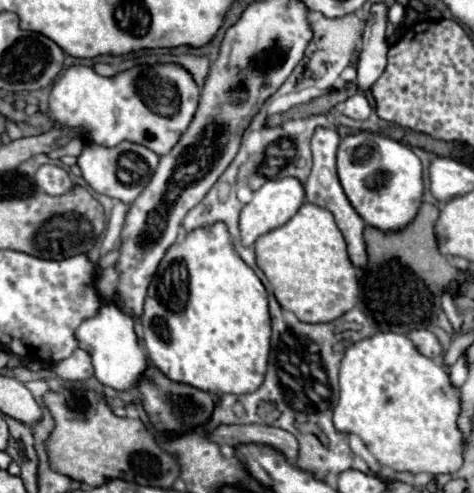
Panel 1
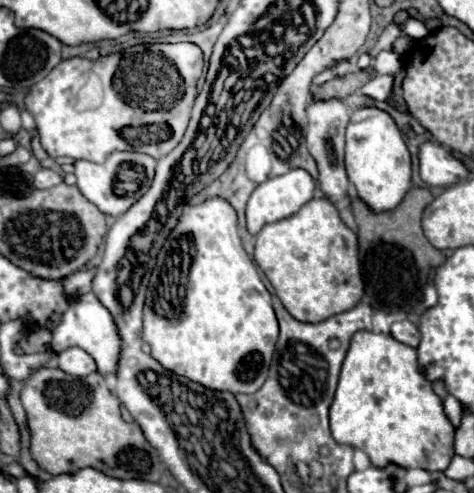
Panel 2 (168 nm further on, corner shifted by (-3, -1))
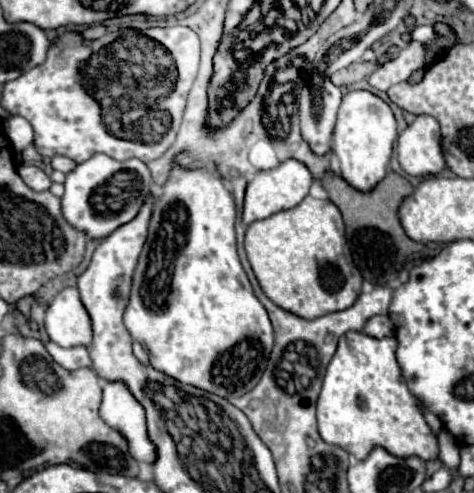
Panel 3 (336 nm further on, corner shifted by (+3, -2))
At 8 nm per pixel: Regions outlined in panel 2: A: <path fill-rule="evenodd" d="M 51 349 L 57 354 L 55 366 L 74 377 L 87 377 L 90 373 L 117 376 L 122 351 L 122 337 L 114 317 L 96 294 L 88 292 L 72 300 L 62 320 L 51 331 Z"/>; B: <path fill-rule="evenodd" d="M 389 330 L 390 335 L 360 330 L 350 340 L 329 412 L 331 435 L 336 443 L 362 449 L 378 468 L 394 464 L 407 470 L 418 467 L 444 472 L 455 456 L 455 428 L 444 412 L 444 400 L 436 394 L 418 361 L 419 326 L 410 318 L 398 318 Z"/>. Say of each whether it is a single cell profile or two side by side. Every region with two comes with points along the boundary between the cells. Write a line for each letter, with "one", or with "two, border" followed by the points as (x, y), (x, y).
A: two, border (56, 353), (72, 345), (79, 346), (91, 356), (97, 371)
B: two, border (390, 335), (403, 342), (415, 349)

